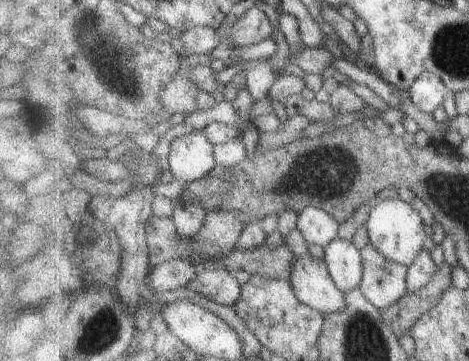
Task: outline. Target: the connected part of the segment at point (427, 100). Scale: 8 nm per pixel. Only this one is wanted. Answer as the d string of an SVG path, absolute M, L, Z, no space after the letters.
M426 71L405 93L418 110L432 114L433 110L442 106L448 92L448 87L437 74Z

